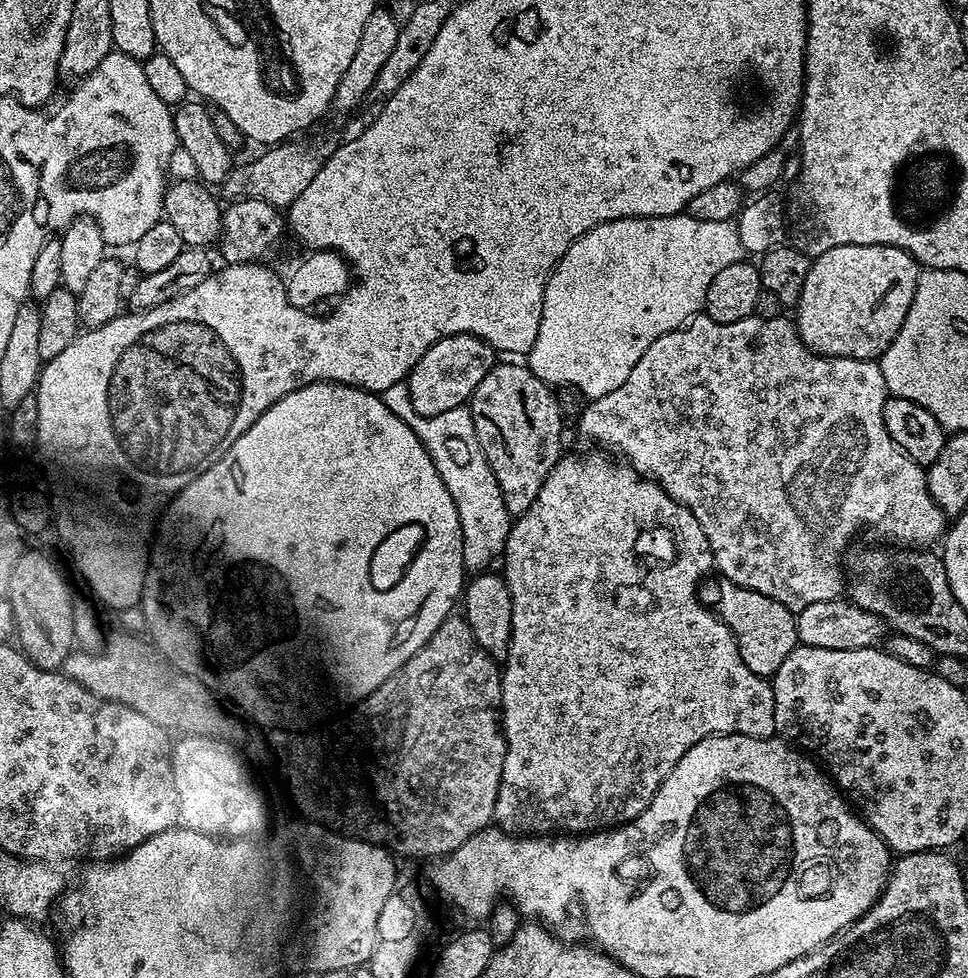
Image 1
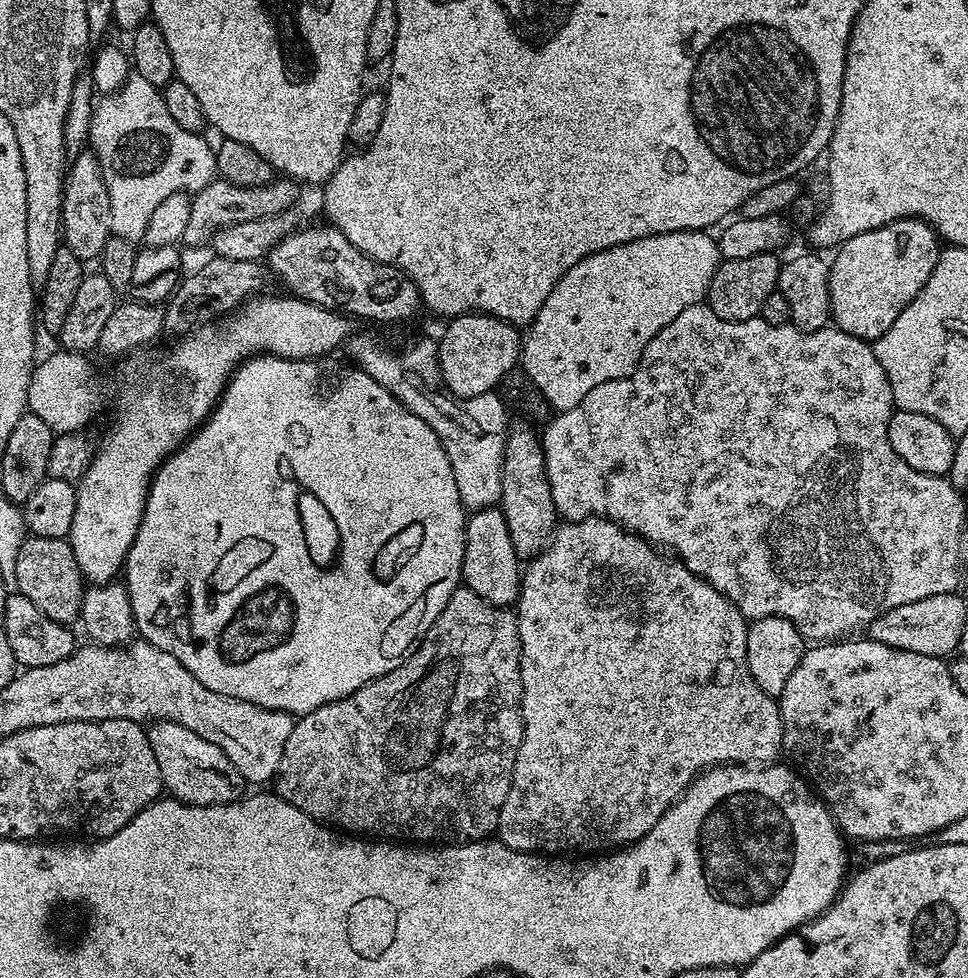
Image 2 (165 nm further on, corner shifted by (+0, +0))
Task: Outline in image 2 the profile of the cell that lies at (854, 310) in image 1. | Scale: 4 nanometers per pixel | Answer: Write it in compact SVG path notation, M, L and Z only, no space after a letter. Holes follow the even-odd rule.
M895 220L886 226L882 226L878 230L866 230L866 234L858 234L854 238L844 241L843 244L835 249L834 255L836 255L836 257L831 257L828 270L830 306L832 307L831 323L854 338L862 338L869 342L875 342L878 338L882 338L882 334L886 334L886 330L890 330L890 326L894 326L898 314L902 314L902 310L906 310L906 306L910 306L910 302L914 302L914 298L924 289L926 282L930 278L930 274L934 270L934 266L938 262L941 251L942 241L940 237L937 236L936 231L934 231L929 224L925 223L924 220Z

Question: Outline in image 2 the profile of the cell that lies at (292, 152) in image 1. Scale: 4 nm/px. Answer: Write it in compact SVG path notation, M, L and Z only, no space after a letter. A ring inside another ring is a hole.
M213 178L203 190L191 197L190 222L186 222L183 243L207 245L210 237L221 228L231 228L232 225L247 220L265 220L271 216L280 216L293 207L296 188L298 188L297 181L291 178L273 178L268 183L259 184L253 188L245 184L231 184L225 180Z

